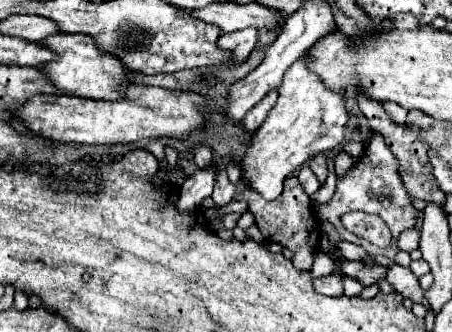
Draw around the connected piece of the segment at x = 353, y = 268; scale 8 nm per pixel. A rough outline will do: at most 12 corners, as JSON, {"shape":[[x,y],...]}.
{"shape":[[341,258],[341,268],[354,278],[364,263]]}

